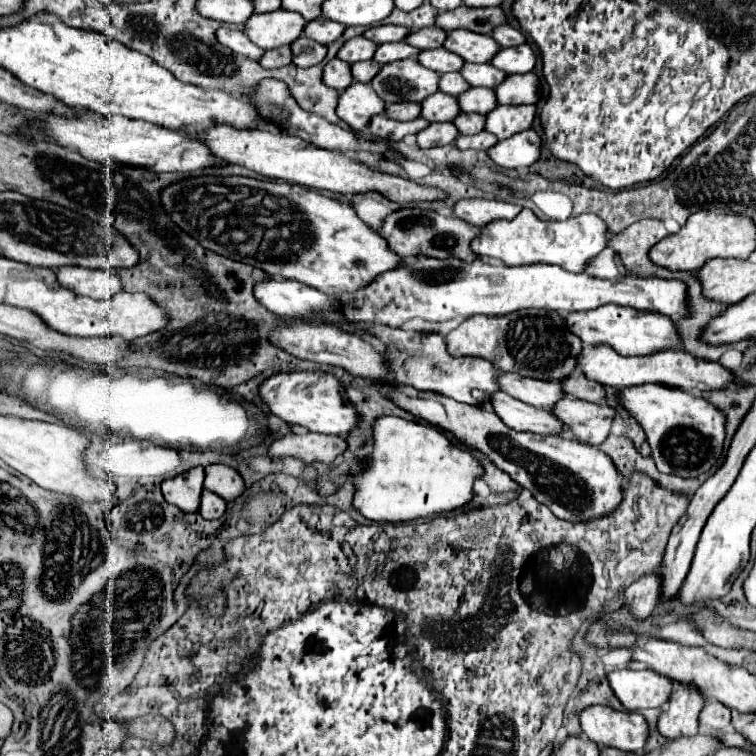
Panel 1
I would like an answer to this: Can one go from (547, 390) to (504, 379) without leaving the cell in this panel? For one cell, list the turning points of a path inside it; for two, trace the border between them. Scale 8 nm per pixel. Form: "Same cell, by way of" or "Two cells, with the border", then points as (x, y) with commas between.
Same cell, by way of (526, 393)

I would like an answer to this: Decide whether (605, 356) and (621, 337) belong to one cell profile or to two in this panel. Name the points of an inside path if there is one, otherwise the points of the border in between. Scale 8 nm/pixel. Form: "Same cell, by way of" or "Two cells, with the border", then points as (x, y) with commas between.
Two cells, with the border (583, 345), (589, 346), (606, 343), (619, 355), (624, 356), (642, 355), (658, 350), (674, 349)

